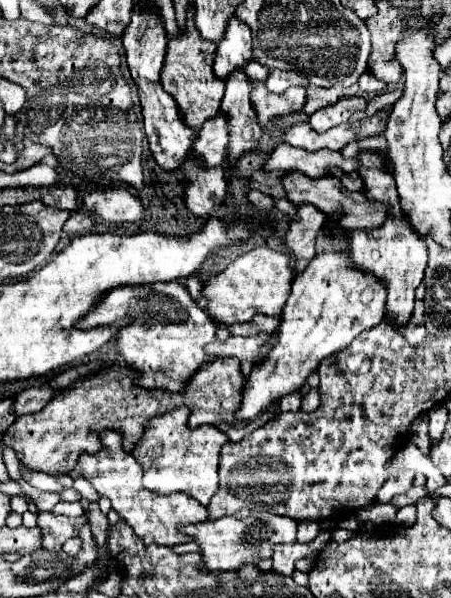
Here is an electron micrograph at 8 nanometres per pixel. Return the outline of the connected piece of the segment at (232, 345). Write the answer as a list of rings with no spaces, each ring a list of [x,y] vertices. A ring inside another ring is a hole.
[[[259,334],[257,338],[241,338],[241,336],[231,336],[225,342],[225,356],[235,356],[241,362],[241,374],[247,376],[251,372],[251,364],[255,362],[255,356],[263,352],[265,340],[269,334]]]

